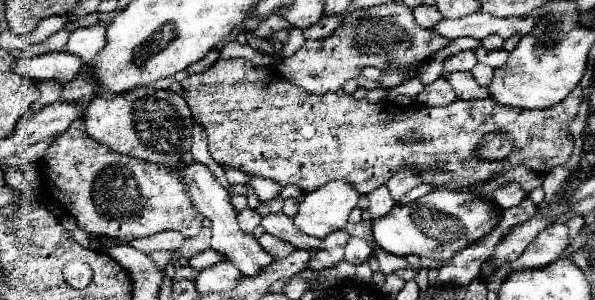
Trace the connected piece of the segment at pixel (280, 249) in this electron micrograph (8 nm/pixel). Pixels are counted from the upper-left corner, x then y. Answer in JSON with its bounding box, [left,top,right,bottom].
[258,235,296,261]

